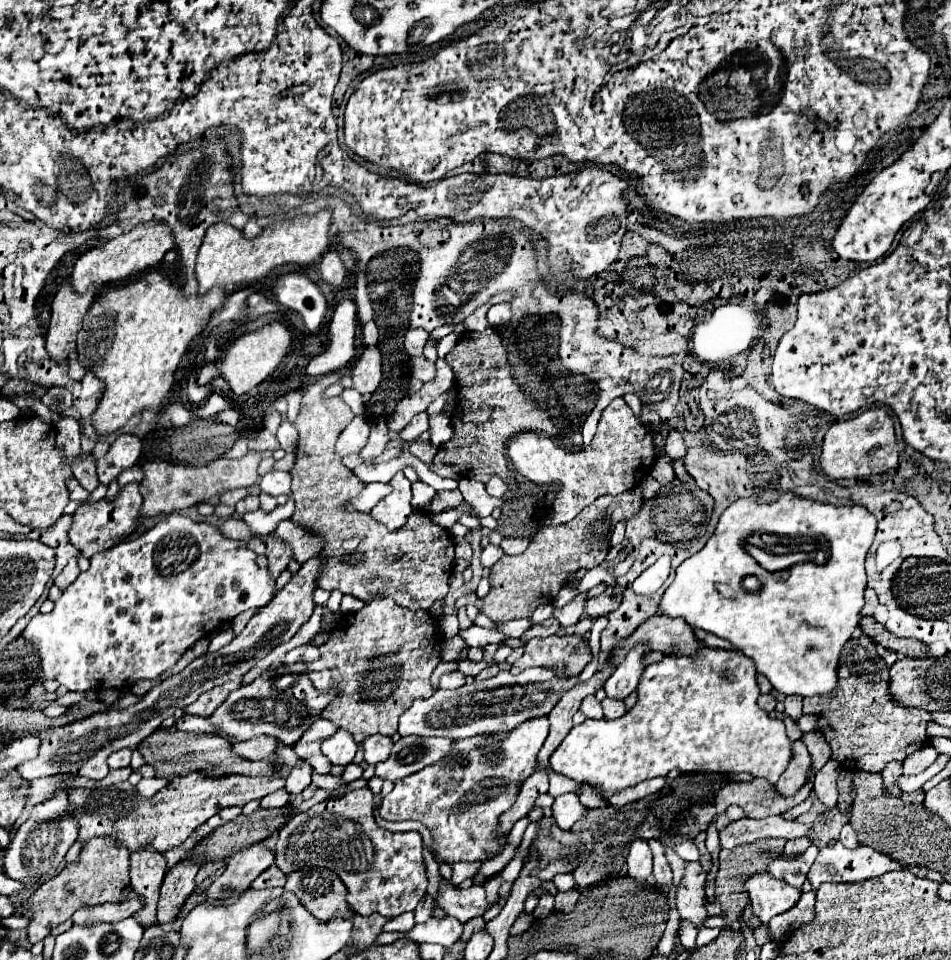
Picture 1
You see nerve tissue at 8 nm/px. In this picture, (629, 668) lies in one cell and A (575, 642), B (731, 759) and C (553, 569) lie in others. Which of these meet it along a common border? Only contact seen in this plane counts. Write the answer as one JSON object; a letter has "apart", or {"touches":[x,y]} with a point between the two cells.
{"A":"apart","B":{"touches":[640,679]},"C":"apart"}

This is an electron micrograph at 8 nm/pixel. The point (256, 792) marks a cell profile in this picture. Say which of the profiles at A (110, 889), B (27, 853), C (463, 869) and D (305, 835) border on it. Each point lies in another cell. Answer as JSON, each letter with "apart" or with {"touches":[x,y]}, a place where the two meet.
{"A":{"touches":[111,837]},"B":{"touches":[73,814]},"C":"apart","D":"apart"}

